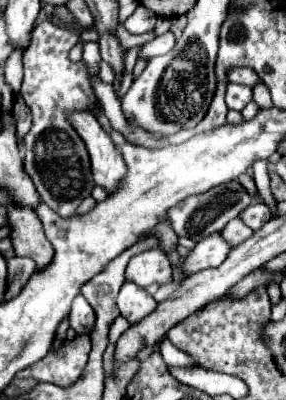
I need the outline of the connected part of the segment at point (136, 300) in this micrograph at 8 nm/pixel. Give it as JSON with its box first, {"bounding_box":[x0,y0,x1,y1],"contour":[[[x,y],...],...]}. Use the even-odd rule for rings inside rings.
{"bounding_box":[117,283,157,325],"contour":[[[125,283],[117,295],[117,307],[121,315],[133,325],[151,315],[157,307],[157,301],[135,283]]]}

